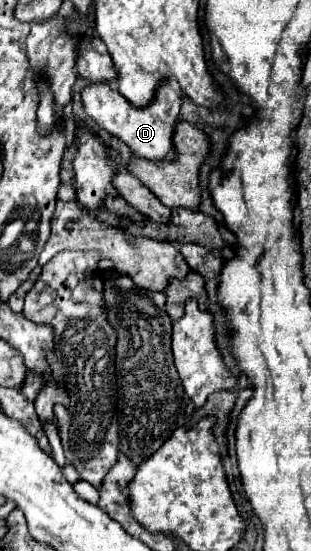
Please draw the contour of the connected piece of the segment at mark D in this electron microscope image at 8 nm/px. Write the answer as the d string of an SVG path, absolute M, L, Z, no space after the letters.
M90 82L82 90L82 102L84 102L86 114L102 130L120 138L140 158L148 158L148 160L174 158L172 132L174 132L174 124L176 124L178 112L180 112L180 96L172 90L172 86L168 82L162 82L156 88L156 94L154 94L152 102L142 106L142 108L130 104L120 92L112 90L110 84L94 84L94 82Z

